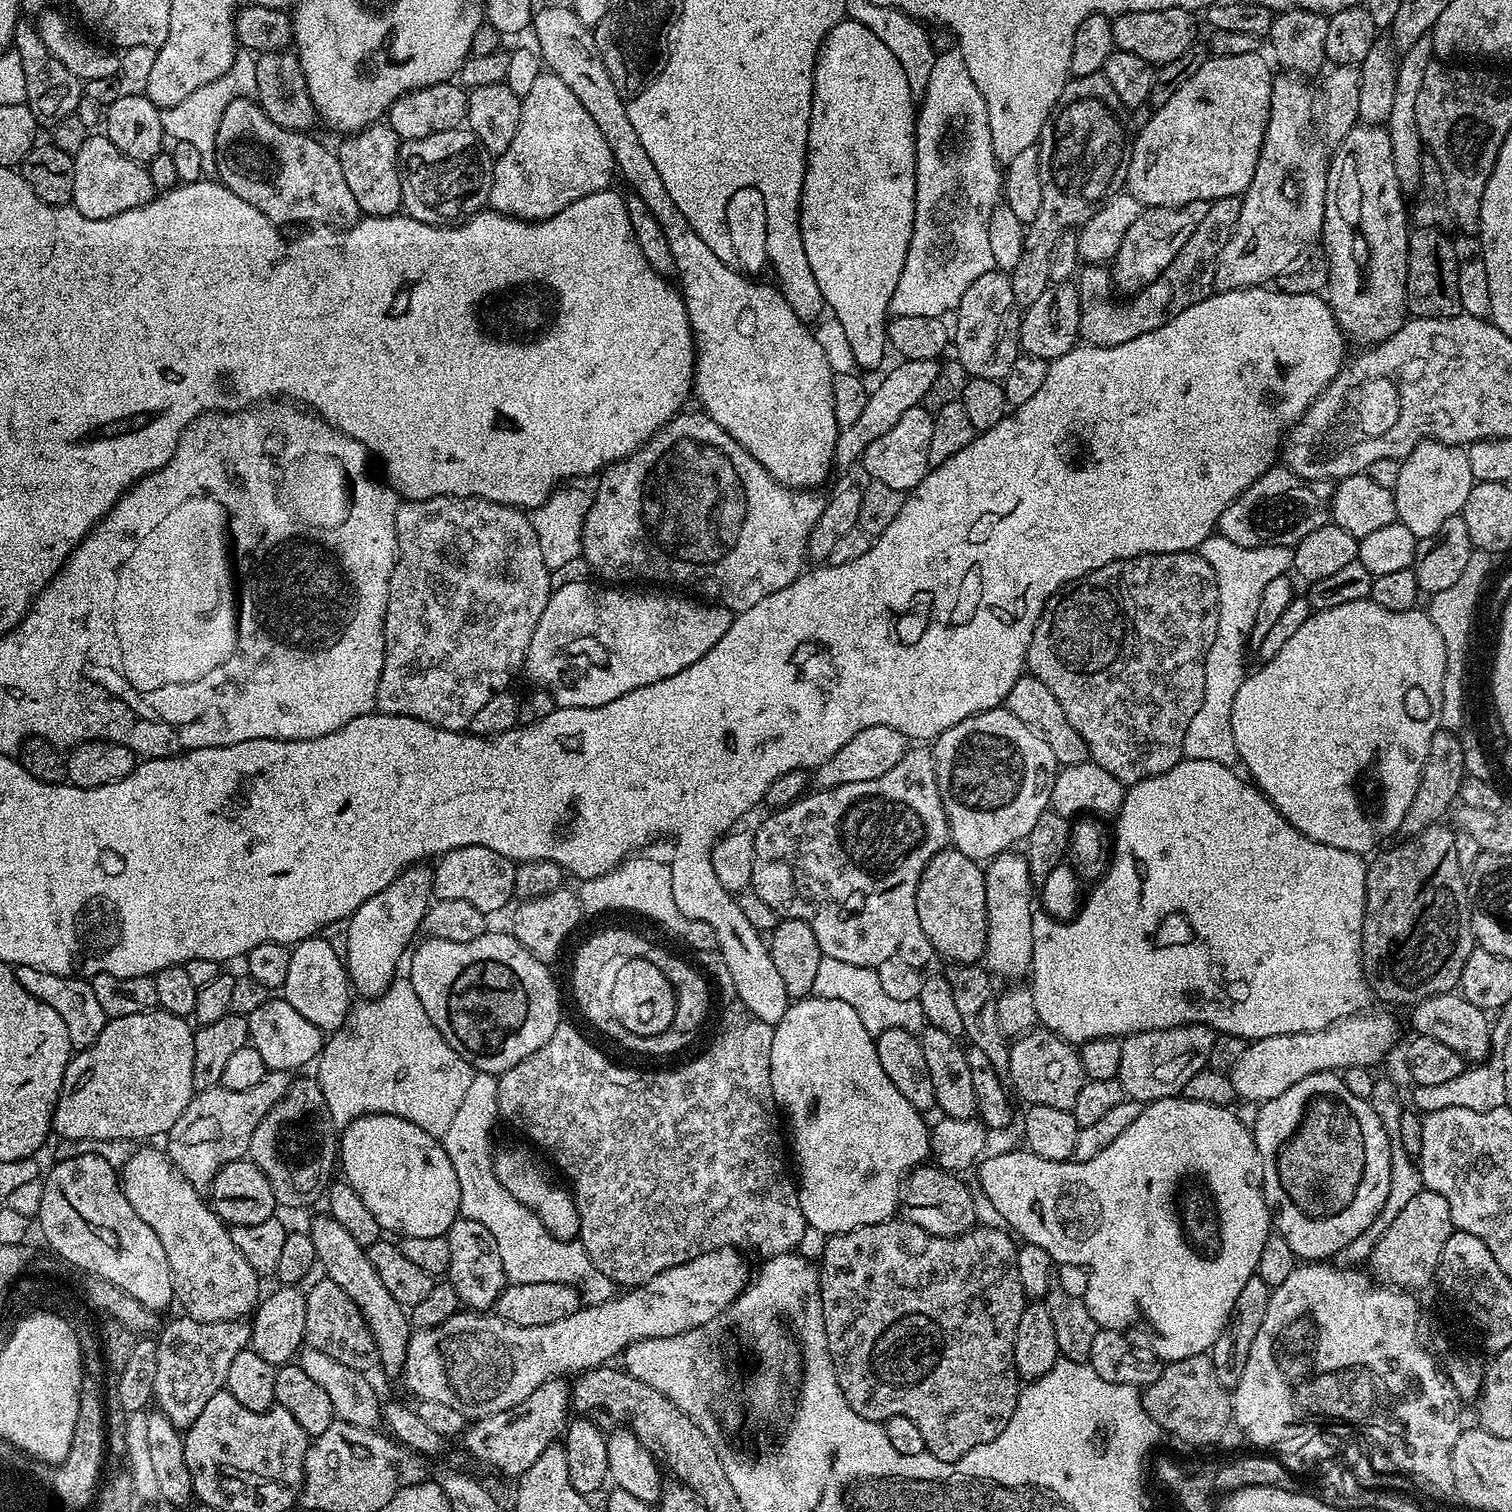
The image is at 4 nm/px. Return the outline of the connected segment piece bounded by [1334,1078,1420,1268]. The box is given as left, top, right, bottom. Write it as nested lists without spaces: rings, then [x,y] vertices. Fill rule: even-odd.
[[[1382,1078],[1377,1079],[1369,1098],[1369,1104],[1374,1110],[1374,1114],[1377,1114],[1382,1122],[1390,1146],[1394,1150],[1391,1154],[1390,1189],[1378,1218],[1374,1218],[1374,1222],[1370,1222],[1370,1226],[1366,1230],[1362,1230],[1362,1234],[1358,1234],[1358,1238],[1354,1238],[1354,1242],[1350,1242],[1350,1246],[1338,1250],[1338,1254],[1334,1258],[1334,1263],[1338,1268],[1355,1268],[1363,1265],[1367,1261],[1368,1255],[1374,1250],[1378,1238],[1382,1238],[1382,1234],[1389,1229],[1390,1223],[1394,1222],[1394,1218],[1405,1209],[1406,1203],[1410,1202],[1414,1198],[1414,1194],[1420,1190],[1419,1171],[1415,1168],[1411,1156],[1402,1150],[1396,1150],[1400,1148],[1400,1139],[1397,1138],[1399,1113],[1398,1107],[1396,1108],[1396,1090],[1393,1084]]]

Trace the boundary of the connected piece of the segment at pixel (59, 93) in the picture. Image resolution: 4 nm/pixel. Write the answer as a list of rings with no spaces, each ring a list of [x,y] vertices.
[[[21,18],[16,21],[16,29],[12,35],[14,51],[18,54],[18,58],[22,58],[22,71],[26,73],[26,98],[24,103],[27,104],[30,114],[34,114],[37,125],[55,126],[58,122],[62,122],[62,118],[75,113],[82,95],[82,82],[70,70],[66,70],[66,67],[62,66],[62,63],[58,62],[54,54],[46,48],[46,44],[37,31],[37,25],[32,22],[27,24],[26,20]]]

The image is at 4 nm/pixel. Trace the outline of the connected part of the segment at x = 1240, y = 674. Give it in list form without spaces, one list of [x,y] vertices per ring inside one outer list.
[[[1213,534],[1201,542],[1198,551],[1206,562],[1210,562],[1210,570],[1214,570],[1218,582],[1218,630],[1206,654],[1206,690],[1202,706],[1198,706],[1198,714],[1190,718],[1190,726],[1186,726],[1183,759],[1232,766],[1239,761],[1240,755],[1238,746],[1234,746],[1230,714],[1234,710],[1234,694],[1238,694],[1238,686],[1242,686],[1246,675],[1240,652],[1249,651],[1248,635],[1254,630],[1254,617],[1258,614],[1258,600],[1262,598],[1263,588],[1271,579],[1292,572],[1292,548],[1238,546],[1225,536]]]

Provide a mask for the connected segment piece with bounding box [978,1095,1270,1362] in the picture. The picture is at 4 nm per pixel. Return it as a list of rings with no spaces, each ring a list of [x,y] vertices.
[[[1183,1095],[1154,1100],[1145,1103],[1141,1107],[1138,1118],[1134,1118],[1134,1122],[1130,1122],[1130,1126],[1126,1126],[1126,1130],[1122,1130],[1122,1134],[1118,1134],[1118,1138],[1114,1138],[1114,1142],[1110,1142],[1110,1146],[1106,1146],[1102,1154],[1090,1158],[1090,1162],[1082,1162],[1078,1159],[1050,1162],[1046,1158],[1038,1158],[1033,1152],[1027,1150],[1000,1152],[997,1156],[989,1155],[981,1159],[978,1164],[979,1191],[986,1198],[990,1198],[990,1202],[994,1202],[994,1210],[998,1210],[1002,1218],[1006,1218],[1008,1228],[1021,1241],[1042,1247],[1057,1265],[1069,1264],[1072,1268],[1085,1268],[1088,1271],[1088,1285],[1082,1291],[1082,1297],[1100,1328],[1124,1332],[1131,1324],[1145,1320],[1149,1330],[1152,1331],[1151,1351],[1161,1361],[1171,1362],[1191,1356],[1203,1356],[1211,1349],[1218,1334],[1222,1334],[1234,1310],[1234,1301],[1242,1291],[1242,1286],[1246,1286],[1246,1282],[1250,1282],[1250,1278],[1256,1275],[1258,1257],[1262,1255],[1262,1245],[1270,1234],[1270,1209],[1264,1201],[1264,1171],[1256,1138],[1250,1131],[1249,1125],[1247,1128],[1231,1112],[1232,1110],[1228,1106],[1214,1106],[1206,1102],[1186,1100]]]

